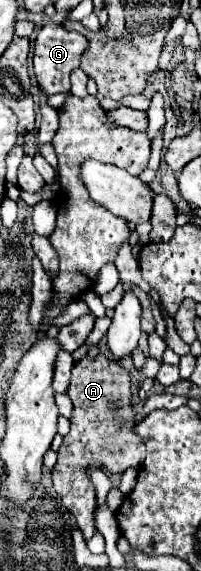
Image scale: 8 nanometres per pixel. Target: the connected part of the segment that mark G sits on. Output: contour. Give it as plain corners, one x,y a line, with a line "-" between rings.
49,23
49,25
41,27
34,45
33,71
37,75
39,85
43,87
43,91
47,95
65,93
71,89
69,75
79,67
79,59
85,53
87,45
89,45
89,41
85,35
75,33
75,31
65,31
61,25

